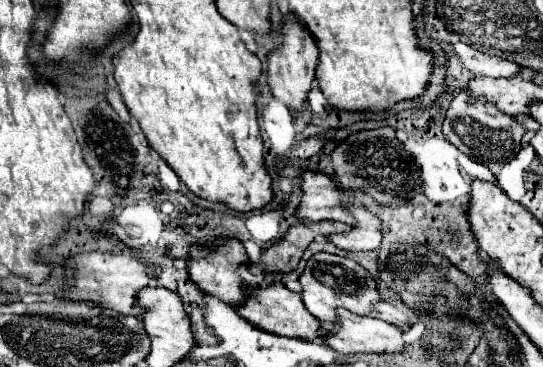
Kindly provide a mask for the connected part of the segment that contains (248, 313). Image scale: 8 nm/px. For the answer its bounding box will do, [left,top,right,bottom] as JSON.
[233,281,329,341]

